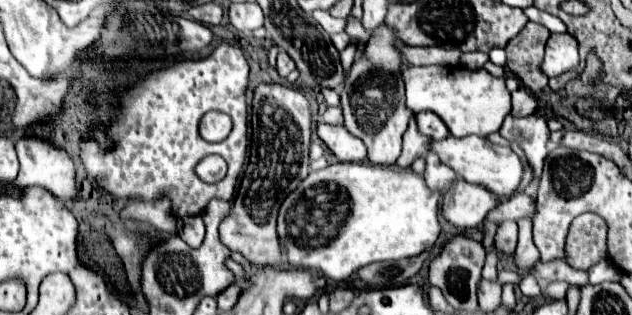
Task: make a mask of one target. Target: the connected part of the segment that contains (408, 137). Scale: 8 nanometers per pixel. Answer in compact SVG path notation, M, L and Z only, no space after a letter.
M412 117L412 119L410 119L410 125L408 125L408 129L406 129L406 133L404 133L404 147L402 147L402 153L400 153L398 161L396 161L396 165L398 165L400 169L410 167L410 163L412 163L416 157L424 157L424 155L428 153L430 143L432 143L432 139L426 137L426 135L422 135L422 133L418 131L416 119Z

